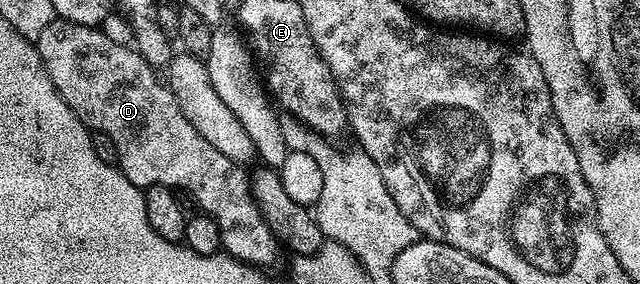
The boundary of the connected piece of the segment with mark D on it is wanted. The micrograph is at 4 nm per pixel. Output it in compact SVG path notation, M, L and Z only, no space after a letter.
M56 19L49 23L37 40L39 57L47 68L53 87L65 99L65 103L75 112L77 119L88 129L96 133L109 135L117 146L119 160L117 168L129 179L129 183L146 191L150 185L169 185L180 190L188 189L195 196L204 214L214 217L221 231L221 246L226 256L235 257L247 265L268 267L275 261L277 242L271 233L269 223L261 215L257 203L251 194L249 173L242 165L225 159L217 147L211 146L202 135L193 128L193 123L181 115L177 99L173 99L171 90L161 80L156 70L130 44L122 45L114 41L102 28L93 25L78 25L72 21Z

